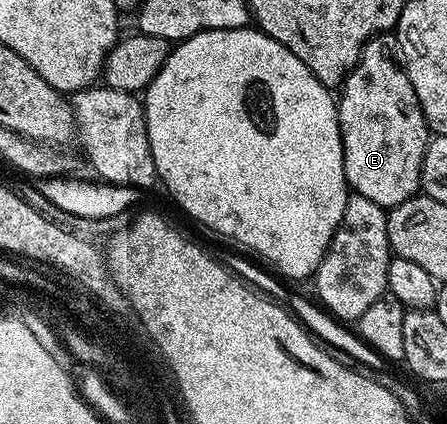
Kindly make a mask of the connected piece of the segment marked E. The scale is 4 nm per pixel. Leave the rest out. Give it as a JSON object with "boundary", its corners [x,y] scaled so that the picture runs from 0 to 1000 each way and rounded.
{"boundary":[[[881,75],[841,78],[817,101],[790,167],[756,212],[754,255],[779,439],[864,498],[931,462],[942,446],[942,384],[951,375],[960,307],[933,215],[924,196],[915,196],[908,163],[888,142],[888,87]]]}

